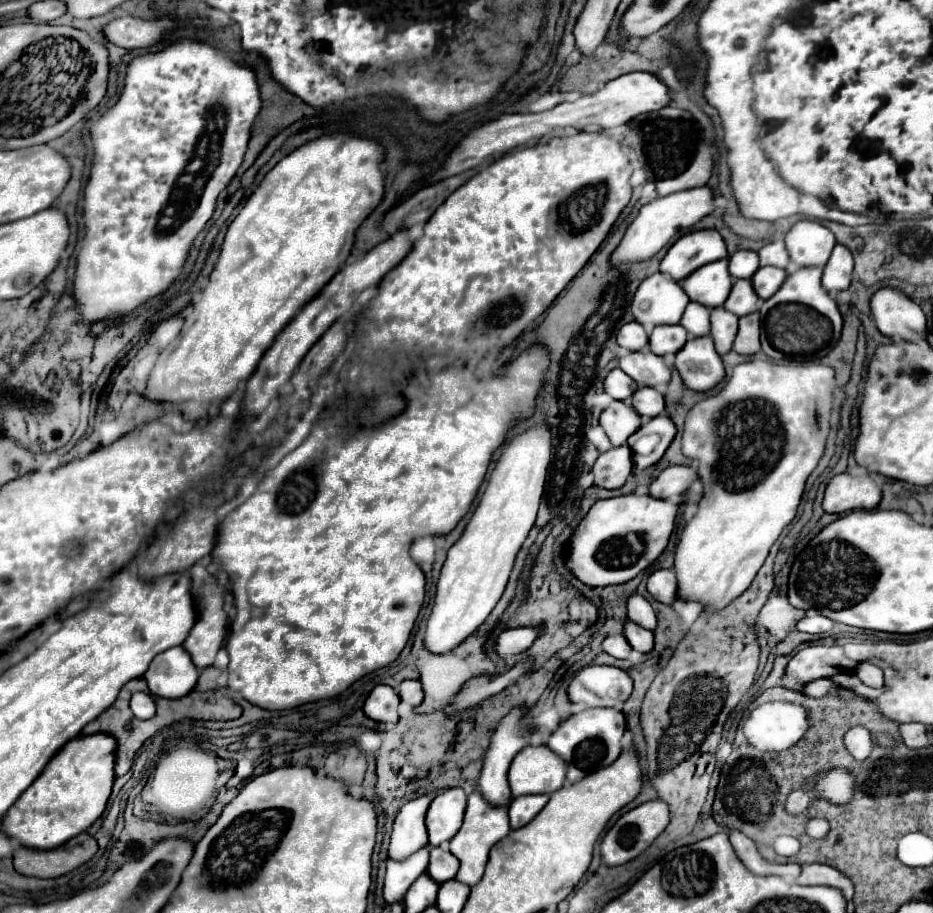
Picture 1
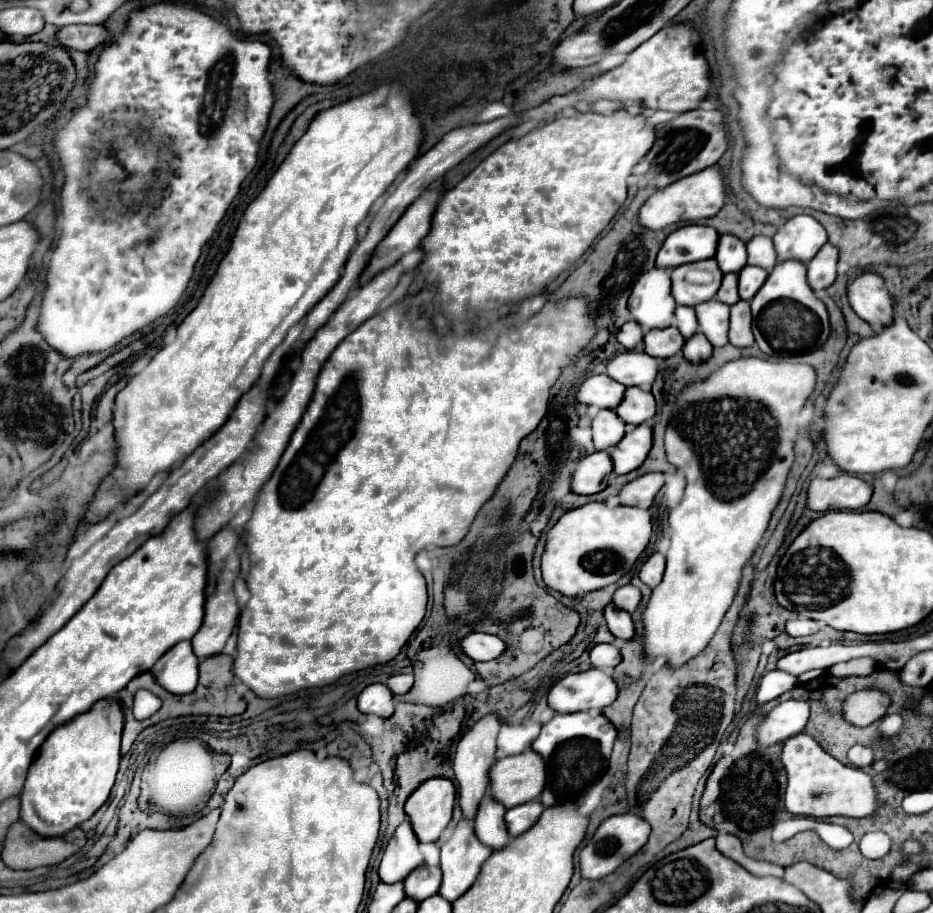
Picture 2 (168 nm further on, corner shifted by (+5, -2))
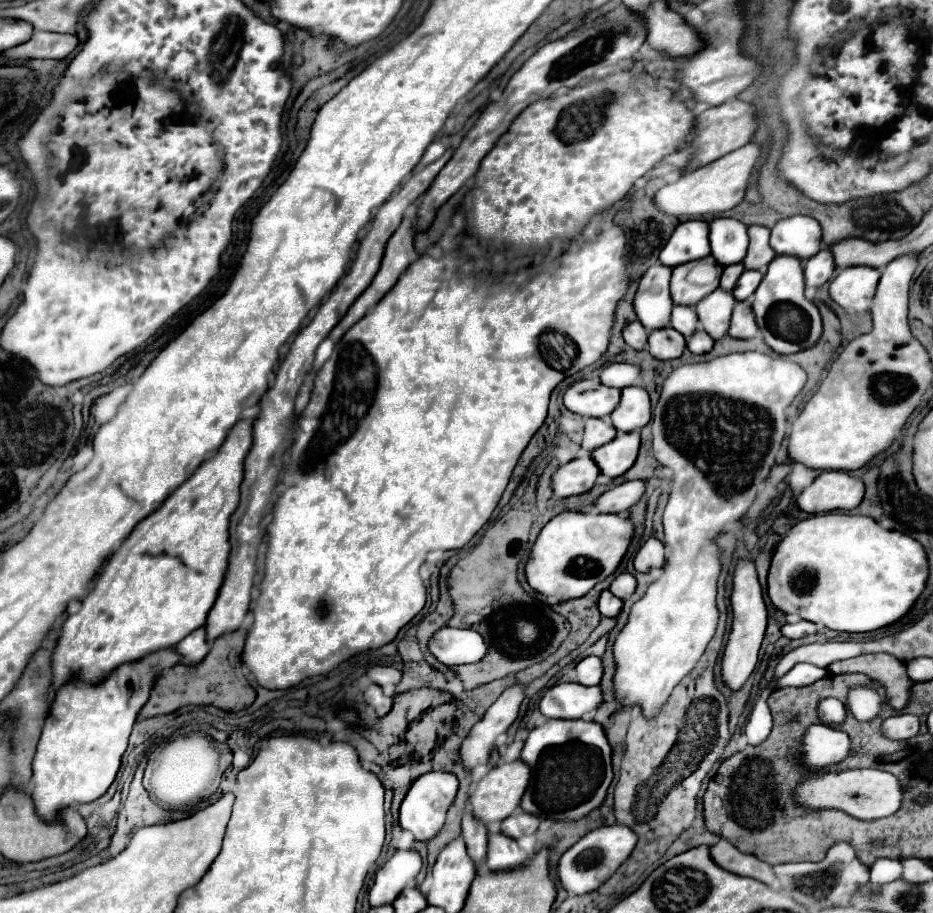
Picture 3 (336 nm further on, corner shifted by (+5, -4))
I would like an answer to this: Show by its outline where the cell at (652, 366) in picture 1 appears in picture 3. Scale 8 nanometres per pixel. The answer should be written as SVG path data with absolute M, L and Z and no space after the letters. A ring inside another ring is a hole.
M610 364L602 370L600 374L600 382L604 386L612 386L612 388L626 388L626 386L634 386L640 382L640 366L632 366L632 364Z

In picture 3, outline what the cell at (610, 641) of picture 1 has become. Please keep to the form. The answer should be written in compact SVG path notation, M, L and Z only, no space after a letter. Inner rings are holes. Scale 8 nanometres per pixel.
M588 656L576 664L576 672L578 672L576 682L584 686L596 686L602 678L602 662L598 656Z

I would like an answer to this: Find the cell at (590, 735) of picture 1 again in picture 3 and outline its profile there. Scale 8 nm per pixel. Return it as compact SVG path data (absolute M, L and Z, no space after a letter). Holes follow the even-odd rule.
M548 720L544 726L534 728L528 734L528 740L522 748L520 760L526 762L532 770L532 794L522 796L520 808L528 814L536 814L542 818L552 818L556 814L562 812L574 812L578 816L574 818L582 818L588 812L592 812L594 808L598 808L604 798L606 798L606 790L612 782L612 762L610 762L612 750L610 744L604 736L604 730L600 724L596 722L584 722L584 720Z

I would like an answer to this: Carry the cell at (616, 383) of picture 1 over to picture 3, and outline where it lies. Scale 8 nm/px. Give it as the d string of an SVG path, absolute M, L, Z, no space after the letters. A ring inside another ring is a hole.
M580 380L564 394L564 406L580 416L604 418L620 402L620 390L608 388L598 380Z

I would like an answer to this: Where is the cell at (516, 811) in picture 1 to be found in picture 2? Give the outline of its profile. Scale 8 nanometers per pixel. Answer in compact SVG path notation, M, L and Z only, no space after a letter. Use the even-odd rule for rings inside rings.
M532 800L532 802L526 802L526 804L520 804L520 806L514 806L510 810L506 810L506 828L508 828L508 834L514 838L514 836L520 836L524 830L528 830L542 814L544 806L540 800Z

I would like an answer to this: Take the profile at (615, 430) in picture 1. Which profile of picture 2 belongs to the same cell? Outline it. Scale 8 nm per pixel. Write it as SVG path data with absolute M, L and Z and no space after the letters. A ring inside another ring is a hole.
M600 410L592 420L596 450L608 450L616 446L626 434L626 422L614 410Z

